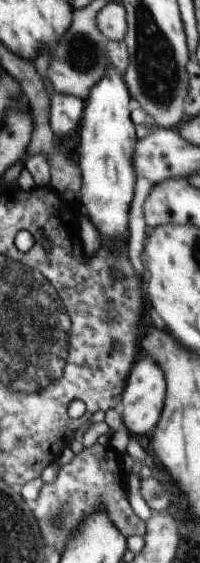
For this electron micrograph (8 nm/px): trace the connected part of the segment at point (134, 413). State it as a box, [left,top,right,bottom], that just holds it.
[120,356,166,440]

